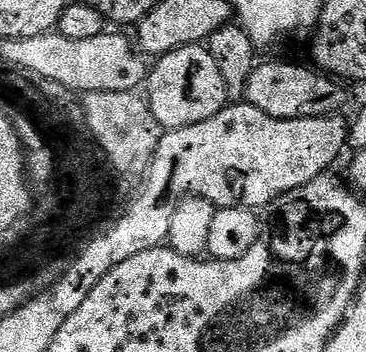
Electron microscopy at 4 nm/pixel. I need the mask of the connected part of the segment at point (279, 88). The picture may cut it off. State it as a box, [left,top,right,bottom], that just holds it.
[243,61,344,120]

